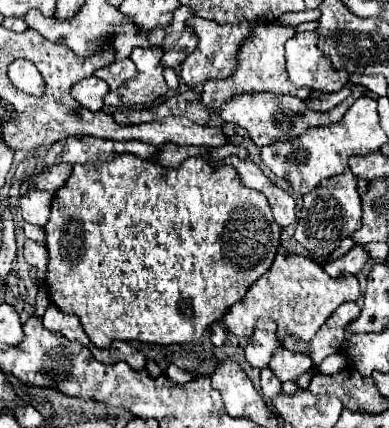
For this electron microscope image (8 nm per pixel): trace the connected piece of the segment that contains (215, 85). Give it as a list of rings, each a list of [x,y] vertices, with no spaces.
[[[254,24],[250,30],[250,36],[242,42],[238,50],[238,66],[232,72],[232,76],[224,80],[208,80],[202,90],[202,102],[210,110],[218,110],[222,106],[222,100],[228,100],[230,96],[238,96],[242,92],[274,92],[274,94],[292,94],[302,100],[306,100],[312,92],[312,88],[298,88],[288,80],[286,72],[286,58],[284,58],[284,44],[288,38],[296,34],[294,26],[288,24]]]

